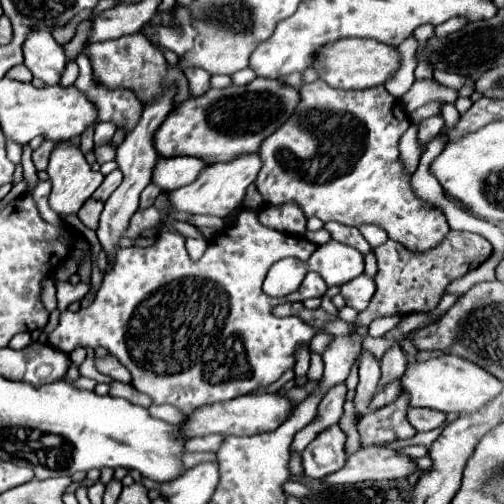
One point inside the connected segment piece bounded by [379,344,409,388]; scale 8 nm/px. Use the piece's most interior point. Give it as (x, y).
(393, 365)

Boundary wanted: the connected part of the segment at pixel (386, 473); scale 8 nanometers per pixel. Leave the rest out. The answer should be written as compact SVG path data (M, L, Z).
M359 448L353 452L345 466L329 476L323 482L331 486L357 484L365 480L397 480L415 472L415 462L409 456L403 456L389 448Z

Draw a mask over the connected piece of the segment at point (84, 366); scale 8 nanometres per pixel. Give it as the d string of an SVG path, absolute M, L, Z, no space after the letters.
M86 348L86 351L86 359L79 367L80 374L84 377L94 379L97 383L101 383L101 381L104 381L105 383L111 383L113 381L111 377L101 374L95 369L94 350Z

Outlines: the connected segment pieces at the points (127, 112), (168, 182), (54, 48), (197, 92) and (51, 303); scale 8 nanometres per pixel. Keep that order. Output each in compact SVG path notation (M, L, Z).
M79 54L79 78L75 80L75 86L81 92L87 92L91 100L95 100L95 106L99 108L99 120L101 122L113 122L117 128L123 128L125 134L129 134L137 122L141 120L143 104L135 98L131 90L107 90L93 82L91 62L87 56Z
M175 156L161 158L153 168L153 182L161 190L177 190L181 186L191 184L197 176L207 168L201 158L195 156Z
M31 30L23 42L23 56L25 66L35 78L41 78L49 86L59 82L67 60L49 30Z
M185 68L185 76L189 80L189 86L193 90L193 96L201 96L209 90L209 78L211 74L203 68Z
M45 278L43 280L43 304L49 312L57 308L56 287L53 278Z

